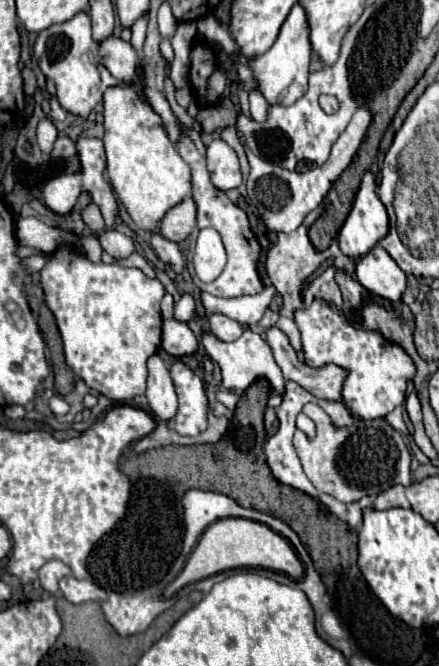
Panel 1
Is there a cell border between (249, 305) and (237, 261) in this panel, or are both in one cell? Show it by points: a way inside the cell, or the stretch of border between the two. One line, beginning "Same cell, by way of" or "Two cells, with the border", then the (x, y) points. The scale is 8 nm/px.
Two cells, with the border (201, 292), (207, 292), (218, 298), (239, 298), (240, 296), (257, 294), (265, 287)

